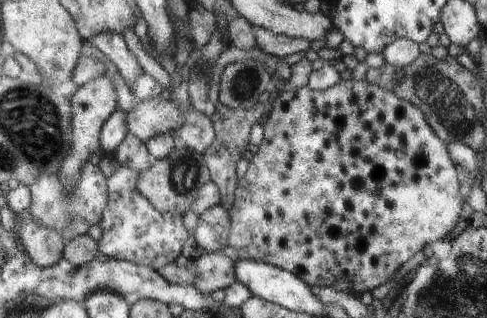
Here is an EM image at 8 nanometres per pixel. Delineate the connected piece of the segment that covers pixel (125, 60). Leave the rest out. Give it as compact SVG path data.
M104 31L104 33L89 39L89 43L96 47L98 51L102 51L116 65L120 75L126 81L130 91L132 91L136 77L140 73L144 73L144 69L138 65L136 57L128 49L122 34Z

